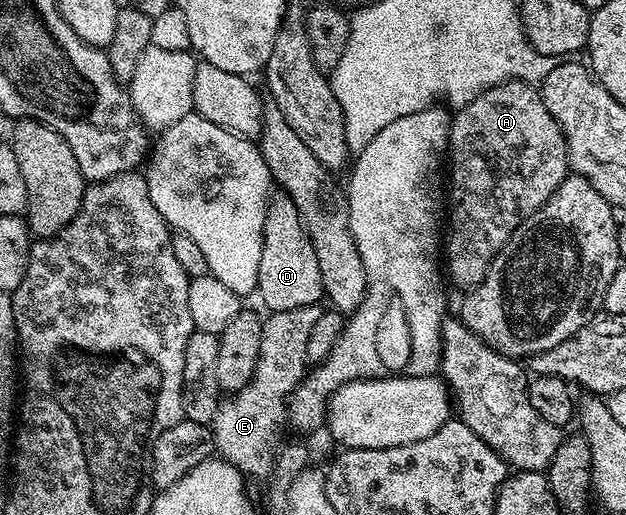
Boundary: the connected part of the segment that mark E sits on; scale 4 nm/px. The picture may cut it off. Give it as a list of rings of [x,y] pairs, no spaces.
[[[310,305],[297,307],[293,311],[271,313],[263,323],[263,354],[259,356],[253,379],[244,389],[228,396],[220,404],[213,422],[215,448],[218,456],[230,465],[237,466],[244,478],[264,477],[267,479],[271,476],[271,469],[275,466],[275,454],[279,452],[281,444],[279,436],[283,433],[283,424],[286,426],[289,421],[289,398],[295,392],[295,388],[301,384],[305,370],[308,368],[305,347],[309,343],[309,334],[312,333],[313,323],[317,323],[320,312],[319,305]]]

